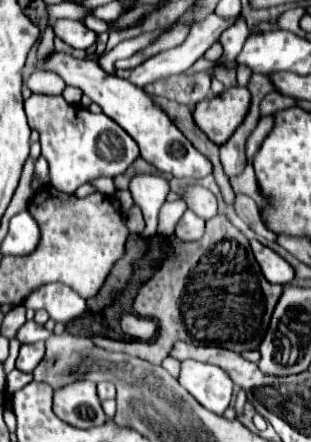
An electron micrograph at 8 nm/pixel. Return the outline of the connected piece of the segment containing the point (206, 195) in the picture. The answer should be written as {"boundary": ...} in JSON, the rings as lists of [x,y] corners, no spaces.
{"boundary":[[[199,185],[187,187],[185,189],[185,201],[187,201],[189,209],[193,213],[197,213],[199,217],[203,217],[205,221],[213,219],[217,215],[217,197],[209,189],[203,189]]]}

